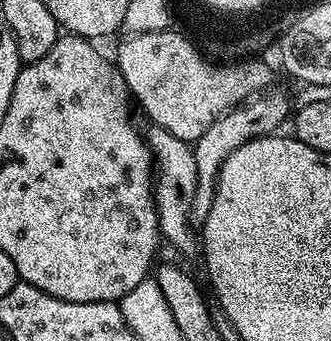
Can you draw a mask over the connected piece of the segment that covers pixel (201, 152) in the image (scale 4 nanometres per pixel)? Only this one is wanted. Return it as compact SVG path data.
M268 91L258 98L252 98L247 103L239 105L238 108L223 113L222 116L216 116L213 126L209 126L209 130L205 130L205 134L201 134L199 139L194 141L193 151L197 162L197 190L193 194L193 206L191 207L192 225L201 226L207 220L215 197L215 182L219 178L219 171L225 158L229 158L229 154L233 154L233 150L245 146L250 140L278 133L282 129L279 127L286 120L288 123L293 107L291 108L290 102L281 93L275 91Z

